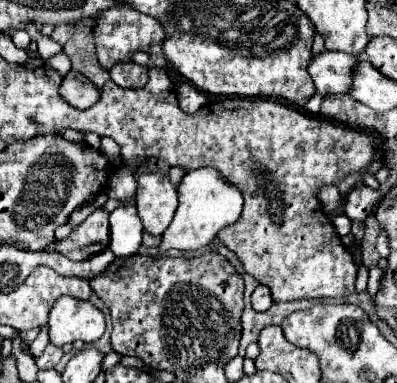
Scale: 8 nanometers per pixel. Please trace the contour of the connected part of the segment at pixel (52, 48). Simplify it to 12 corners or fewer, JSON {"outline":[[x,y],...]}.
{"outline":[[34,24],[26,30],[38,44],[38,56],[42,60],[60,54],[62,46],[50,36],[36,30]]}

